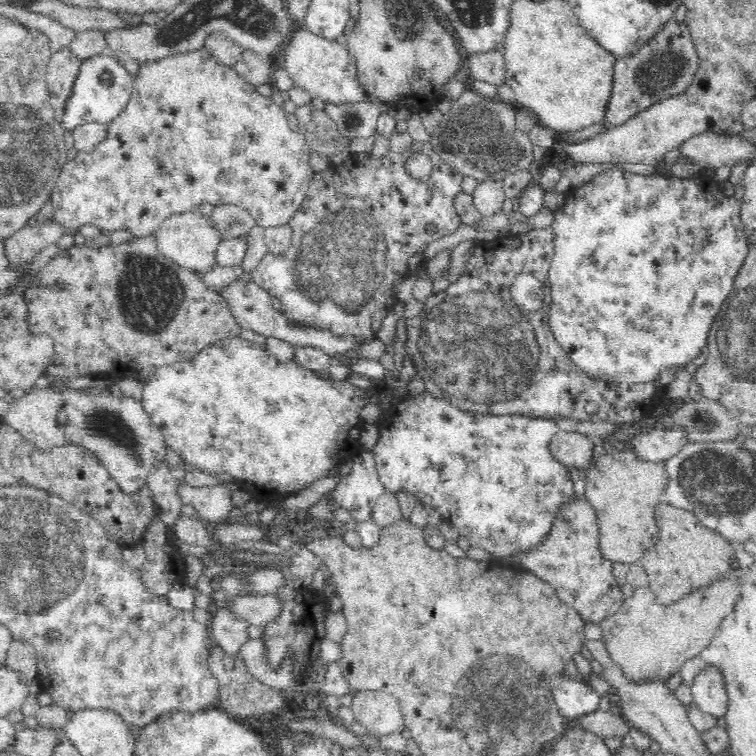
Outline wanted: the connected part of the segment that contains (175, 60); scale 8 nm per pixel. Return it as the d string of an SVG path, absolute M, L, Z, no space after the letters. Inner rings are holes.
M204 49L194 51L194 54L181 53L155 61L145 61L139 65L139 71L132 80L133 89L132 96L124 110L108 124L108 137L100 143L95 150L84 152L78 150L78 154L74 159L66 161L61 166L60 176L57 177L56 185L51 193L49 193L49 205L54 210L54 216L67 227L80 228L84 224L94 224L104 228L105 232L111 232L127 228L133 235L143 237L144 235L152 235L157 232L163 221L168 216L177 213L188 213L196 208L196 204L200 202L210 202L210 204L218 204L218 202L232 202L246 209L261 227L269 227L282 223L289 223L294 214L302 207L305 194L309 188L312 178L315 176L312 166L310 166L310 146L306 142L306 138L297 131L290 129L287 114L282 107L274 103L272 97L262 96L256 91L256 87L245 81L233 67L223 65L214 58L206 56ZM260 180L260 188L254 184Z

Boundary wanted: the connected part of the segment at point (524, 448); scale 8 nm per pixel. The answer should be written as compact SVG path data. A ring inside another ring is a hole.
M428 390L417 395L408 393L391 405L380 424L378 440L372 446L371 453L374 455L380 480L384 483L388 492L395 493L399 490L412 492L418 501L422 501L427 508L435 508L443 520L452 524L460 535L466 536L472 547L484 548L494 556L506 556L517 549L526 549L530 545L536 544L551 527L557 504L573 492L573 485L567 468L556 462L547 449L550 436L560 434L563 431L562 422L556 420L556 416L552 418L554 419L530 417L527 414L468 412L454 401L437 397Z

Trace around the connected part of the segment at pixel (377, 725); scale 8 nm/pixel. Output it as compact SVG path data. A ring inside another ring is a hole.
M386 691L352 692L354 718L368 730L384 736L402 728L403 714L394 696Z

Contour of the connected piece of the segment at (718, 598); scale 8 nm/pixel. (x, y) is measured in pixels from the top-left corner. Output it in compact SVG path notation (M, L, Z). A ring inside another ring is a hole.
M736 568L730 574L724 574L718 582L704 586L700 590L694 590L688 596L680 596L680 600L672 600L672 604L660 604L660 600L656 600L656 592L648 588L636 588L630 598L623 599L616 615L606 616L600 624L603 631L601 640L606 644L606 650L612 656L613 665L621 667L624 676L636 682L657 679L666 683L671 675L680 673L682 680L689 688L692 688L694 676L707 665L701 657L701 652L711 644L711 638L714 638L720 620L726 614L734 612L738 598L745 588L746 574L740 570L741 568Z

